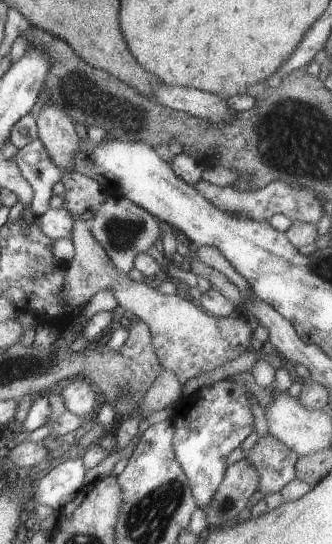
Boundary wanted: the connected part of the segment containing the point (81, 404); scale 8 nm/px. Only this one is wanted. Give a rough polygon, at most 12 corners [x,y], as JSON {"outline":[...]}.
{"outline":[[74,379],[61,389],[63,405],[76,416],[97,409],[93,385]]}

